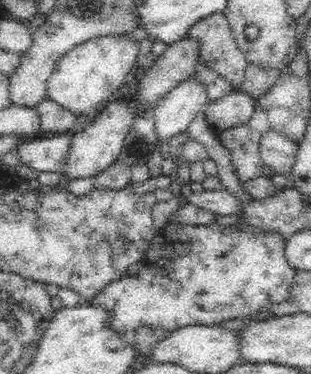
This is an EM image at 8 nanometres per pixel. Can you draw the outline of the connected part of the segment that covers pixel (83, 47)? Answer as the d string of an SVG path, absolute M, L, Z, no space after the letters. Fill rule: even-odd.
M124 36L90 39L76 45L57 60L48 79L46 97L75 116L89 115L103 101L110 99L113 91L122 87L126 73L135 63L136 55L136 42Z

